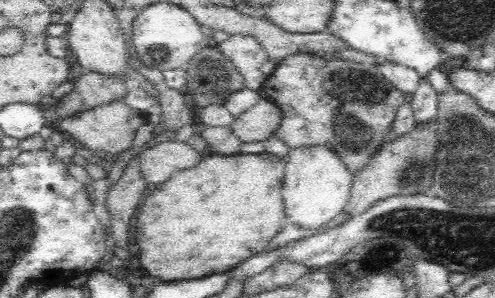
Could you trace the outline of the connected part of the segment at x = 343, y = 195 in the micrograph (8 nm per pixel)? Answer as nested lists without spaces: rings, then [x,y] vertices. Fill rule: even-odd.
[[[323,145],[293,148],[287,160],[282,190],[285,215],[292,224],[310,234],[328,230],[328,222],[336,220],[350,200],[354,176],[347,171],[339,157]]]

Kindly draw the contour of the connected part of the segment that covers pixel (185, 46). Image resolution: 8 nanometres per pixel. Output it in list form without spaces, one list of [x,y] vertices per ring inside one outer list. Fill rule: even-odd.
[[[168,1],[144,8],[134,20],[132,30],[134,46],[140,60],[150,68],[157,68],[161,73],[186,67],[193,56],[211,40],[210,33],[191,12]]]

